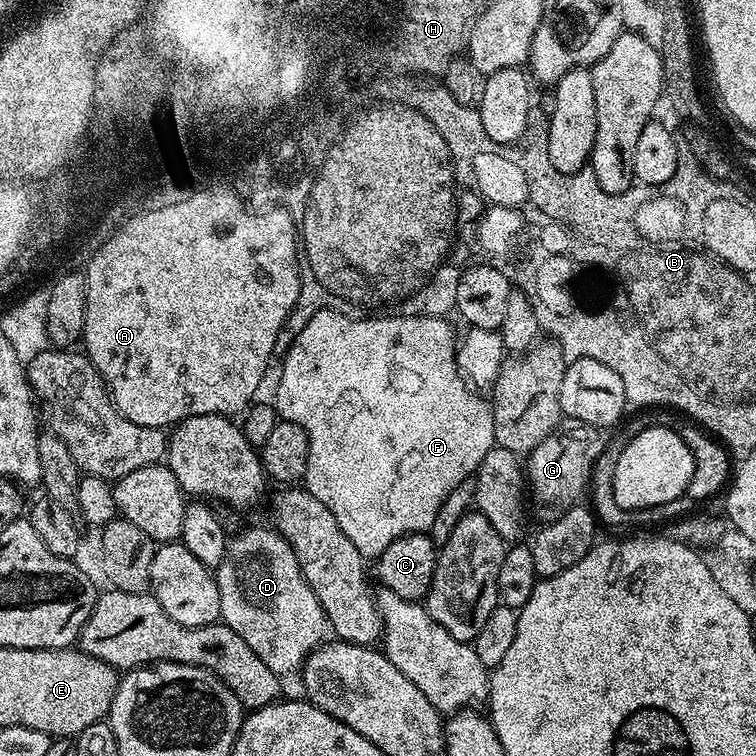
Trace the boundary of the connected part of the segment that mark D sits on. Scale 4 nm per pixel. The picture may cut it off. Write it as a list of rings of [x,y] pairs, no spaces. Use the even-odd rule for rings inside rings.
[[[275,527],[248,528],[245,532],[233,535],[228,541],[228,555],[215,569],[216,585],[220,595],[220,620],[230,625],[242,638],[246,638],[246,646],[270,666],[277,674],[303,669],[305,660],[314,649],[325,643],[324,632],[329,631],[328,620],[324,617],[322,606],[304,581],[298,558],[282,538]]]

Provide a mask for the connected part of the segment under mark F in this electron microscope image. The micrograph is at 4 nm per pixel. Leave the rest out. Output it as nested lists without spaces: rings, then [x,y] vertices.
[[[324,308],[318,314],[314,314],[310,318],[310,322],[306,322],[306,326],[302,326],[302,330],[298,334],[298,338],[294,338],[290,350],[282,358],[284,369],[280,372],[280,381],[276,384],[276,400],[274,399],[274,407],[277,417],[282,420],[294,422],[294,426],[302,426],[302,430],[308,432],[308,441],[310,442],[310,454],[306,458],[306,474],[302,481],[303,487],[308,489],[310,494],[314,494],[314,498],[318,498],[318,502],[322,502],[322,506],[326,506],[326,510],[330,510],[330,514],[334,514],[334,518],[338,518],[338,526],[342,526],[342,534],[346,534],[346,538],[350,538],[350,542],[354,542],[354,546],[358,546],[360,553],[365,558],[375,558],[382,554],[382,550],[386,550],[386,546],[390,546],[390,542],[394,542],[403,536],[409,536],[412,532],[431,533],[434,526],[434,518],[438,515],[438,510],[442,506],[442,502],[446,502],[446,497],[450,494],[450,490],[454,490],[454,486],[458,486],[458,482],[469,479],[476,472],[482,458],[486,456],[486,452],[496,444],[494,438],[494,414],[492,413],[491,403],[487,399],[484,400],[479,391],[473,390],[468,381],[464,379],[464,375],[460,372],[460,367],[456,364],[456,345],[458,343],[457,333],[452,333],[452,328],[448,325],[449,321],[443,316],[423,316],[422,318],[378,318],[377,316],[369,316],[367,319],[359,319],[355,316],[344,316],[340,312],[332,309]]]

